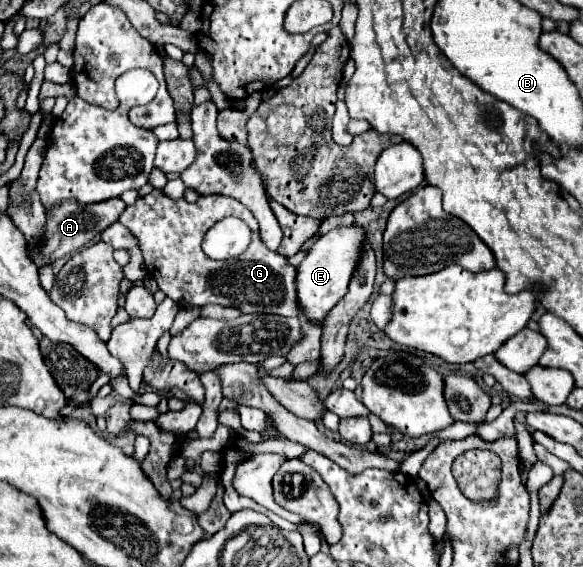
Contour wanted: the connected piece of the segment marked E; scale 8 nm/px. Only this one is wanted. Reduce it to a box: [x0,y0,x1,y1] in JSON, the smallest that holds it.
[298,223,366,323]

